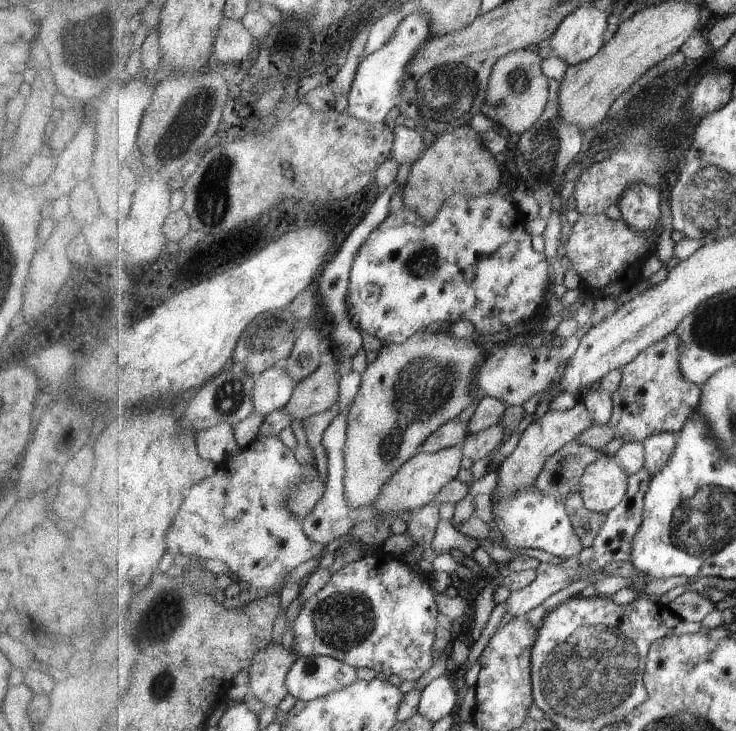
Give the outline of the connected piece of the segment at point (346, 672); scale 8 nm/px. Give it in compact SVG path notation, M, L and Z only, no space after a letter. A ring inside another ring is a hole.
M328 656L298 657L287 674L287 688L299 701L312 701L355 684L359 670Z

